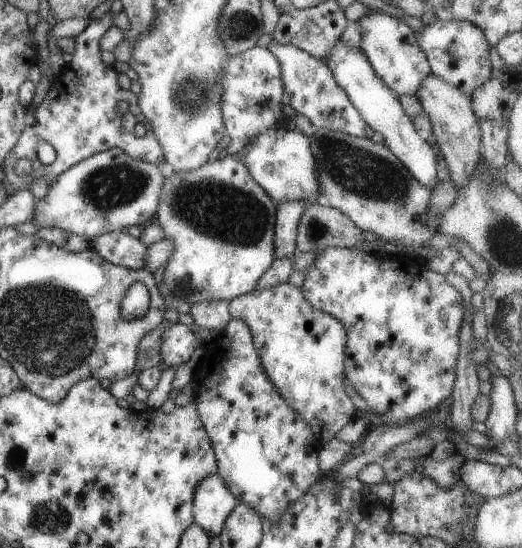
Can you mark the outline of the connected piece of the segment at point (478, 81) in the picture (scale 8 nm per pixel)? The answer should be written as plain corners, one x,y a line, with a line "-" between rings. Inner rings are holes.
432,19
424,25
421,33
415,34
417,45
425,52
430,63
431,71
439,74
455,89
470,96
472,91
483,85
490,76
491,58
489,58
490,45
484,33
470,21

